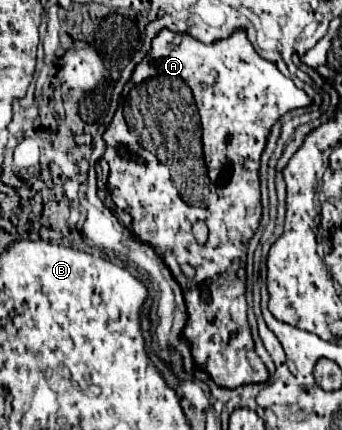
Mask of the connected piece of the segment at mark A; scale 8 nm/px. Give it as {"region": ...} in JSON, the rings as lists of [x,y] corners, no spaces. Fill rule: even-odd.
{"region":[[[161,30],[161,34],[153,40],[149,56],[135,68],[131,82],[124,86],[121,97],[127,100],[115,112],[111,126],[103,134],[107,142],[107,152],[103,158],[109,158],[107,162],[111,162],[107,194],[111,196],[115,208],[121,208],[133,216],[133,234],[163,254],[165,264],[181,284],[189,316],[183,334],[191,344],[197,366],[201,366],[215,380],[215,384],[227,388],[267,382],[269,372],[255,354],[245,302],[247,242],[253,238],[261,220],[257,170],[271,126],[285,112],[309,106],[309,96],[299,90],[291,78],[283,76],[273,62],[261,58],[247,40],[245,32],[235,32],[227,40],[215,44],[201,44],[189,34]],[[197,218],[203,218],[209,228],[209,240],[203,246],[191,232]],[[181,264],[193,266],[195,276],[187,278],[181,272]]]}

